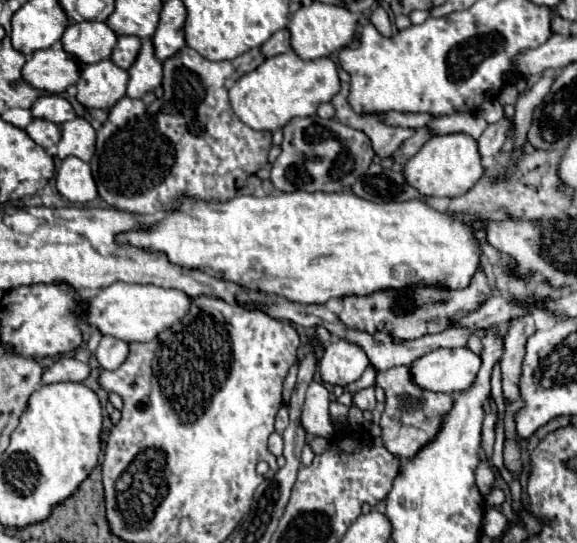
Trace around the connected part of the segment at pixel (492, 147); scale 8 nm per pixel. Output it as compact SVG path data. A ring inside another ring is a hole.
M504 116L498 122L490 124L484 134L478 138L478 150L482 156L492 156L498 154L502 144L506 142L506 134L512 130L512 118Z

